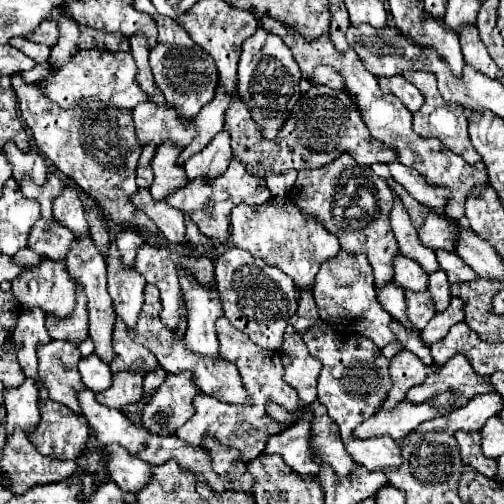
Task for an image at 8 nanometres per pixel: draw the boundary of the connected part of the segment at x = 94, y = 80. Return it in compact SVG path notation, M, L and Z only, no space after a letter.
M84 49L80 51L72 63L54 69L48 77L40 79L40 91L54 103L58 103L64 109L76 107L82 101L102 101L106 107L118 107L118 109L132 109L136 103L146 101L144 91L136 87L136 63L128 51L94 51Z

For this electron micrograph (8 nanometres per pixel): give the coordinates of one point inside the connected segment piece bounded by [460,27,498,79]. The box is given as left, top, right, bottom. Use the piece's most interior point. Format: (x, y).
(475, 54)

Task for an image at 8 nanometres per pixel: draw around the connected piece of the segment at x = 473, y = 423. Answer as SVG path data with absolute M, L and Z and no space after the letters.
M496 393L476 395L476 399L468 401L468 405L454 409L432 421L426 421L412 433L424 435L428 431L442 431L442 433L454 435L458 431L466 431L466 433L480 431L480 427L484 427L484 423L498 411L500 411L500 397Z

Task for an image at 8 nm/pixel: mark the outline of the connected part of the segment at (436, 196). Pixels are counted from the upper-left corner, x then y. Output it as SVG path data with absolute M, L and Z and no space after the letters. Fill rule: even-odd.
M392 161L388 163L388 169L392 179L400 183L416 201L428 207L444 209L444 191L436 191L436 187L428 187L428 183L424 183L424 179L420 179L420 175L412 171L412 167L402 165L400 161Z

